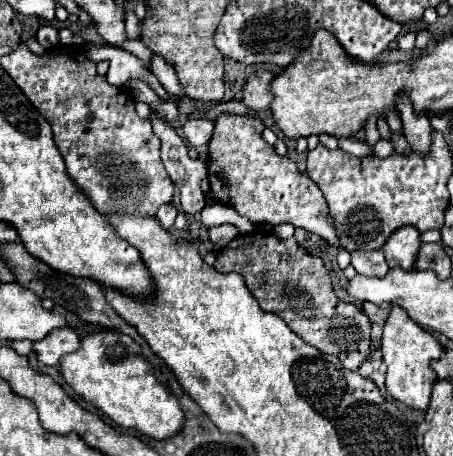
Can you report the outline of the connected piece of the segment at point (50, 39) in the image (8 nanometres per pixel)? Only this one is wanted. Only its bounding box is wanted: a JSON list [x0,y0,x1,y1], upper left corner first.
[36,23,58,49]

